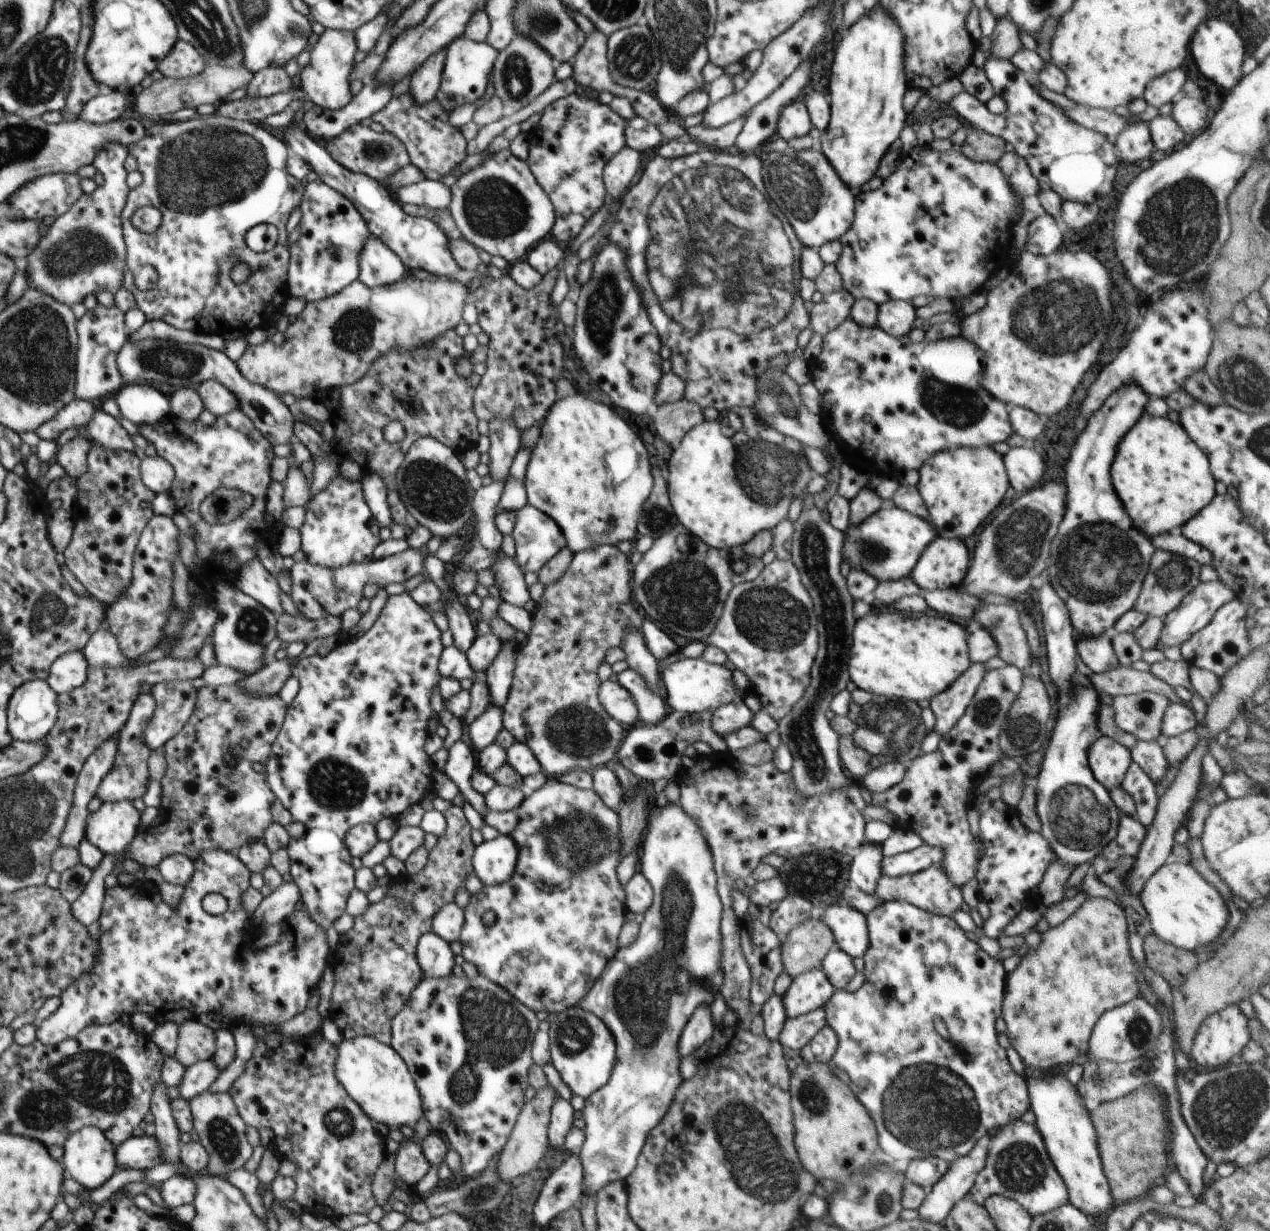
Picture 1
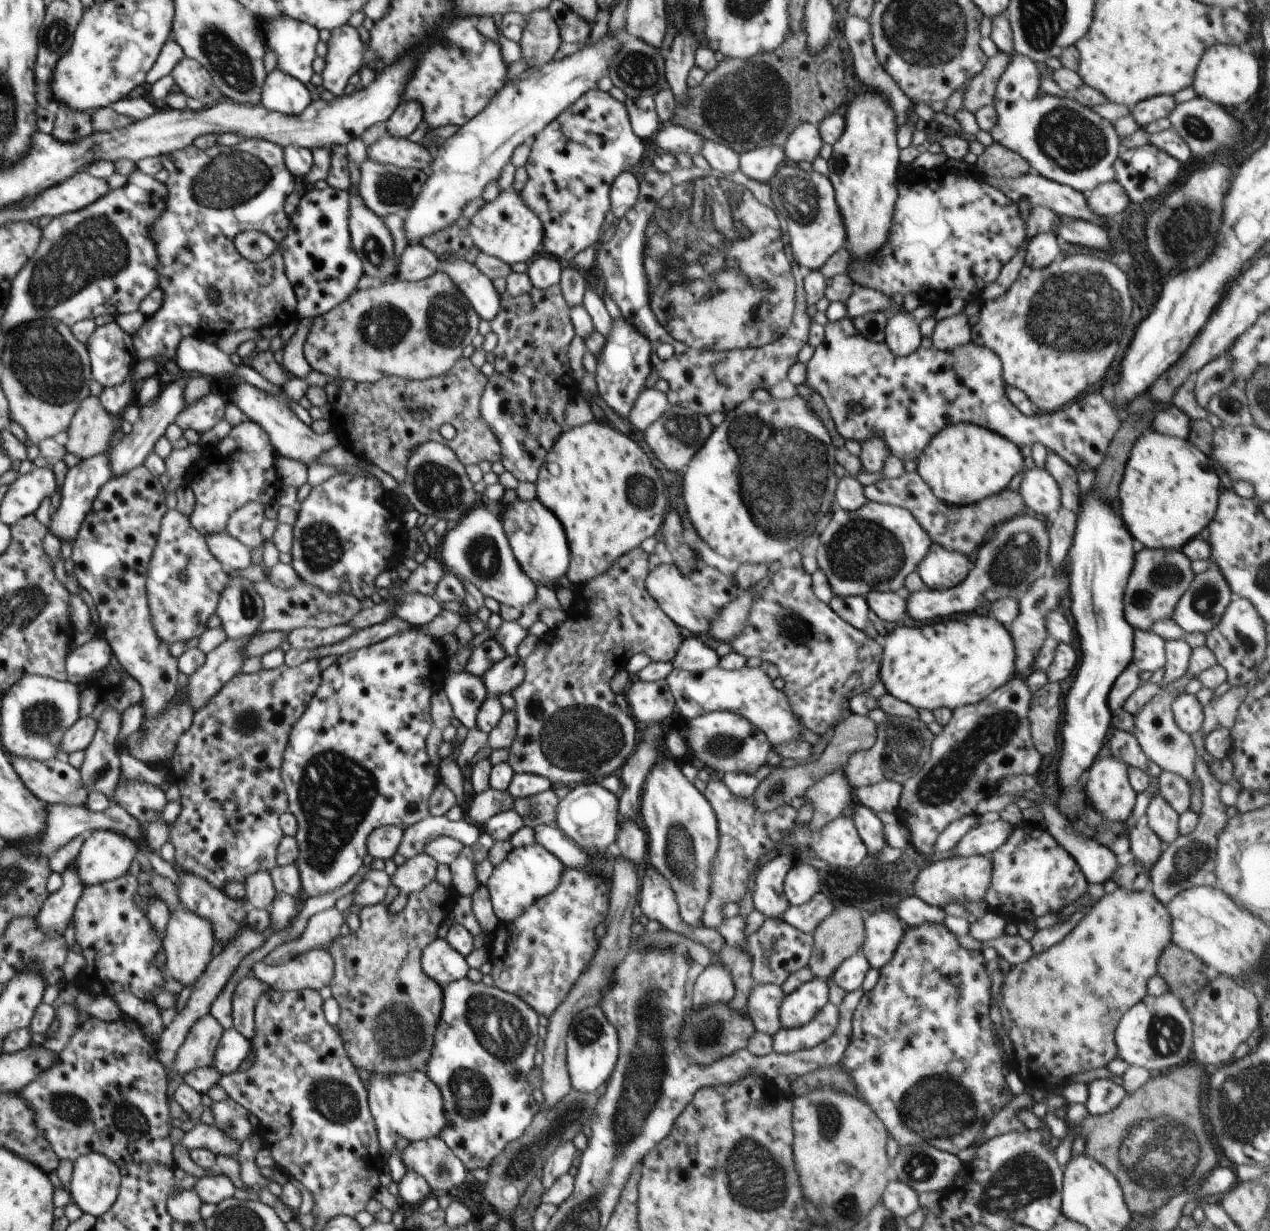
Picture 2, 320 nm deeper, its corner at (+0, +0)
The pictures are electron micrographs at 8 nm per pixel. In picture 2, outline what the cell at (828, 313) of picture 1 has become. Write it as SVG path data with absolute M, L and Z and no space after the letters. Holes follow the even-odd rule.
M857 286L850 298L845 302L847 314L850 318L859 317L866 313L881 313L888 314L889 317L902 312L901 302L890 298L884 292L874 290L870 287Z

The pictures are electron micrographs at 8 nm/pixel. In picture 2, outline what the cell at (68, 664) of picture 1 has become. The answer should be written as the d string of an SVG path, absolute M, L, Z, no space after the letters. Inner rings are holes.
M101 635L90 642L79 646L66 659L67 680L72 684L80 685L90 681L92 672L110 668L112 649L108 641Z

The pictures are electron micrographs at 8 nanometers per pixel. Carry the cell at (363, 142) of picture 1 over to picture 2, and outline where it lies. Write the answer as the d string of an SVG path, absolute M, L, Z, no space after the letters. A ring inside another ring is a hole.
M388 132L367 148L367 156L377 163L401 169L418 169L426 173L429 173L433 162L430 152L423 144L392 136Z

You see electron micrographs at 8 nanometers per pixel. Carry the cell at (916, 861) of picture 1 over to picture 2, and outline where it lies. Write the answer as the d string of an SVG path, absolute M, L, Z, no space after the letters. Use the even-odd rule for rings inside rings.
M1002 818L989 823L980 821L980 826L971 828L955 846L955 855L991 855L1008 840L1015 827Z

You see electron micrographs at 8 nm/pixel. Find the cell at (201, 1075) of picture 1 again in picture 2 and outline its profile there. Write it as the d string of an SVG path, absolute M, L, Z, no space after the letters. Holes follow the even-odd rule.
M234 1027L223 1029L221 1041L214 1055L213 1064L221 1075L229 1075L238 1071L238 1065L251 1051L251 1042L242 1036Z

